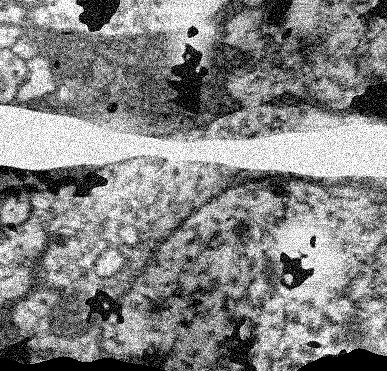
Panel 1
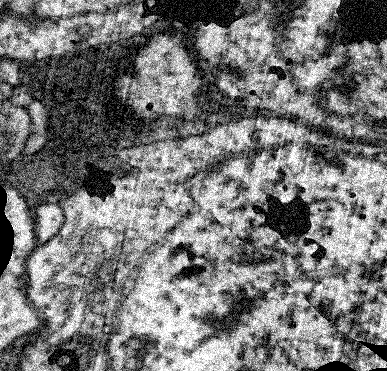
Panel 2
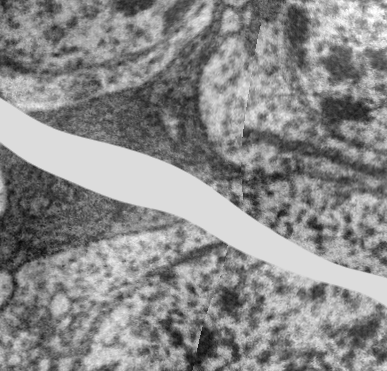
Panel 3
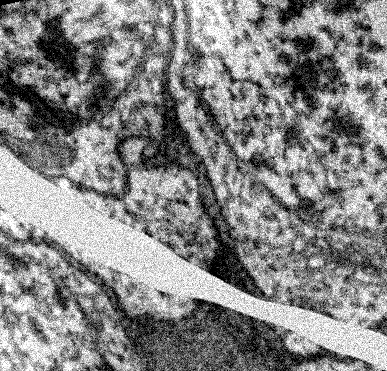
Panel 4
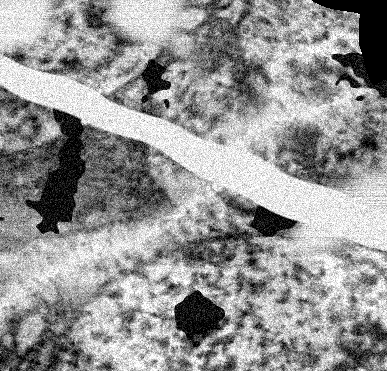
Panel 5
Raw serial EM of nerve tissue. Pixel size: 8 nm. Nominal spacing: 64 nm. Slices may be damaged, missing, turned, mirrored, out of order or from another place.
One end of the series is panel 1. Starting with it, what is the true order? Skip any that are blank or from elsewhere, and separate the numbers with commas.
1, 5, 3, 2, 4

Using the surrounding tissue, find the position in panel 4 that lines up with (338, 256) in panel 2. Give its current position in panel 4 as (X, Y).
(285, 4)

